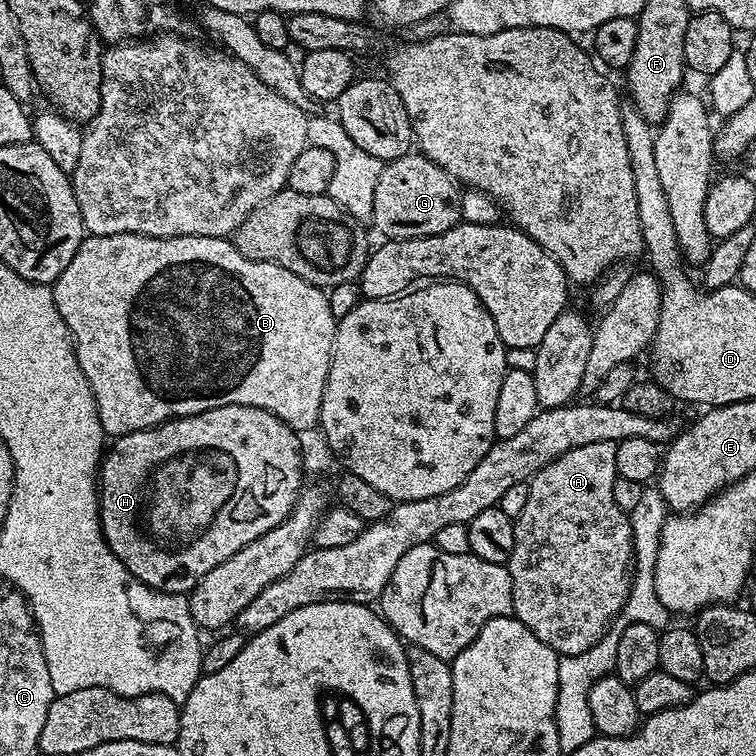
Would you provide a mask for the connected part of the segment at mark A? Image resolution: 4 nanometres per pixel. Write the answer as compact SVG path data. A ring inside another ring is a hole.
M590 442L590 446L578 446L566 450L554 462L547 464L542 470L538 470L531 480L527 481L528 497L526 498L526 507L522 509L522 514L514 518L514 554L510 554L506 565L510 574L512 583L512 615L538 638L538 642L546 642L550 650L554 650L557 656L573 656L582 654L590 650L603 638L605 632L613 627L612 619L619 617L624 610L624 603L630 594L632 585L632 567L634 564L632 558L632 531L628 521L628 513L624 512L614 503L614 482L616 481L616 463L614 454L616 453L616 444L613 442Z

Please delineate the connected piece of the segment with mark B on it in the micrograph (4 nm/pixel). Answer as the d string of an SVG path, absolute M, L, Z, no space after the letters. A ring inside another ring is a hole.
M129 232L109 236L88 234L74 258L70 258L70 266L66 266L56 283L51 285L51 290L54 306L58 306L58 314L62 314L72 333L78 366L82 366L82 374L86 374L86 382L90 382L90 390L98 406L98 418L109 437L125 436L143 428L155 428L170 419L193 416L227 404L266 410L290 425L297 434L305 434L320 423L322 394L330 374L332 347L336 337L337 318L331 313L329 293L306 282L306 278L298 278L298 274L290 274L290 270L282 266L246 258L231 239L222 236L139 236Z

